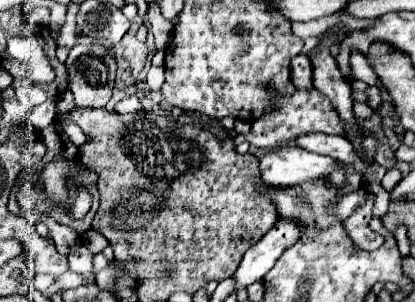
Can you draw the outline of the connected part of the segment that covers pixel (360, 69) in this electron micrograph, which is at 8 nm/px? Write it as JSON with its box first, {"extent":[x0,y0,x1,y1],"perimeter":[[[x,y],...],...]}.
{"extent":[350,50,382,88],"perimeter":[[[356,50],[350,52],[350,76],[352,76],[354,80],[362,80],[362,82],[366,82],[366,84],[370,84],[370,86],[382,88],[382,84],[380,84],[376,72],[370,68],[368,60],[366,60],[360,52],[356,52]]]}

